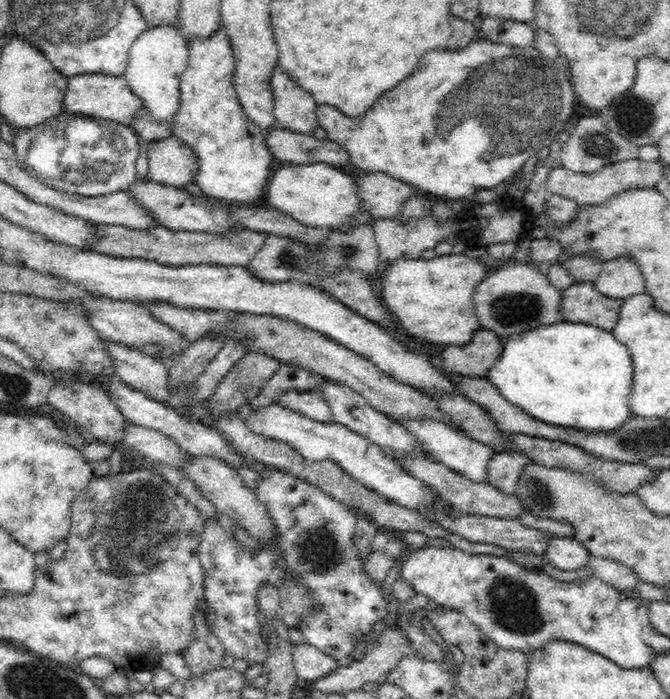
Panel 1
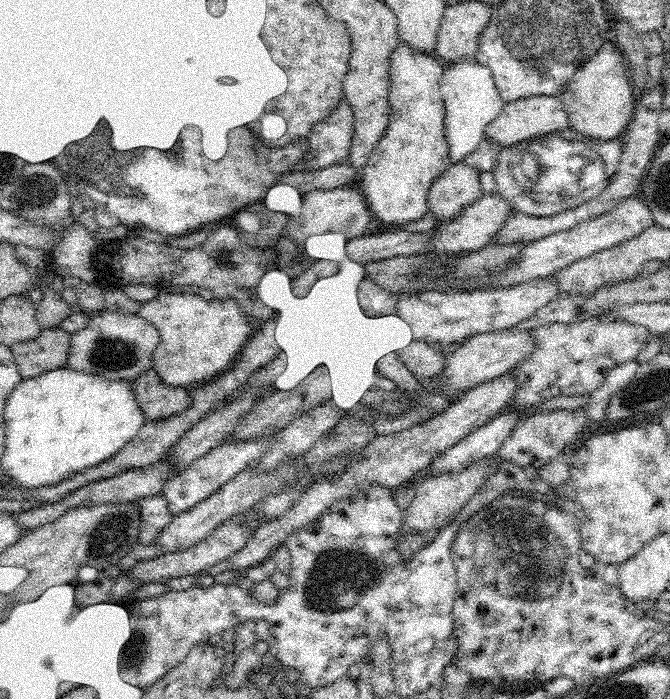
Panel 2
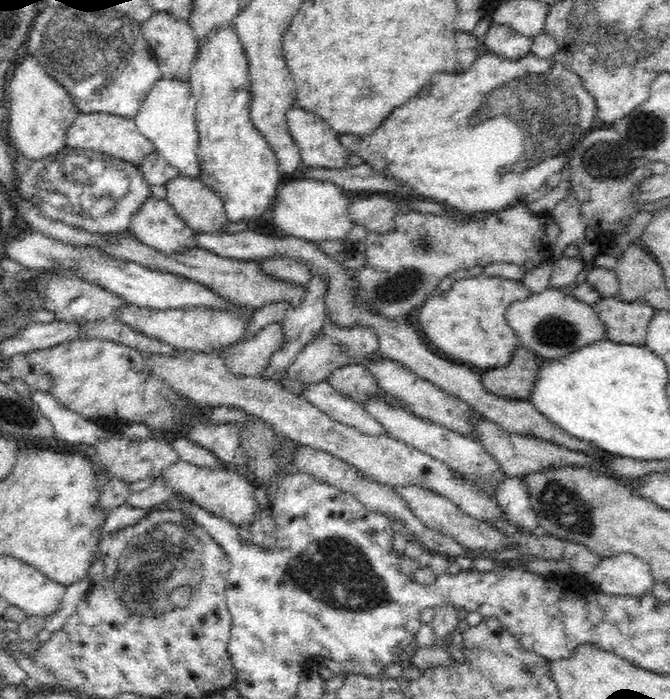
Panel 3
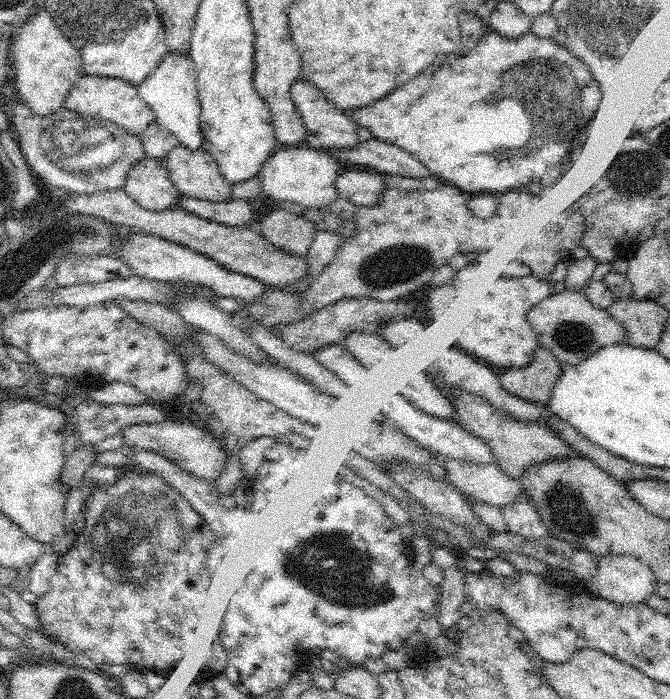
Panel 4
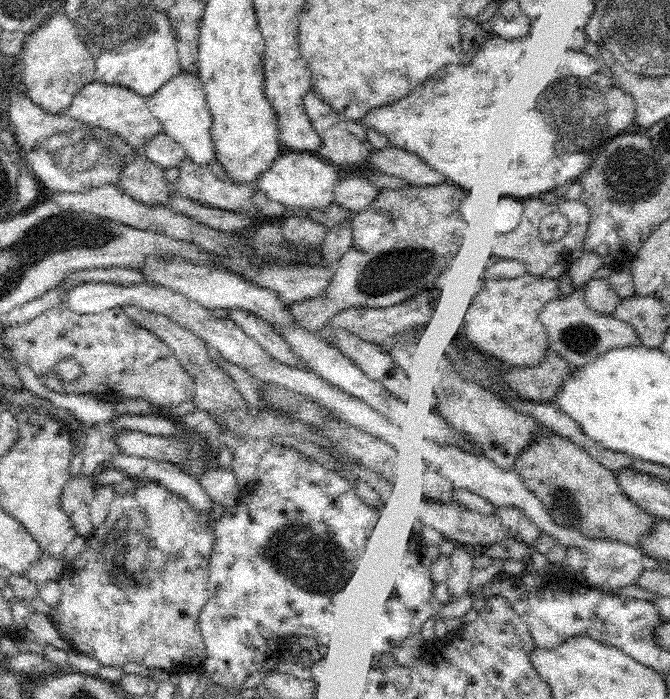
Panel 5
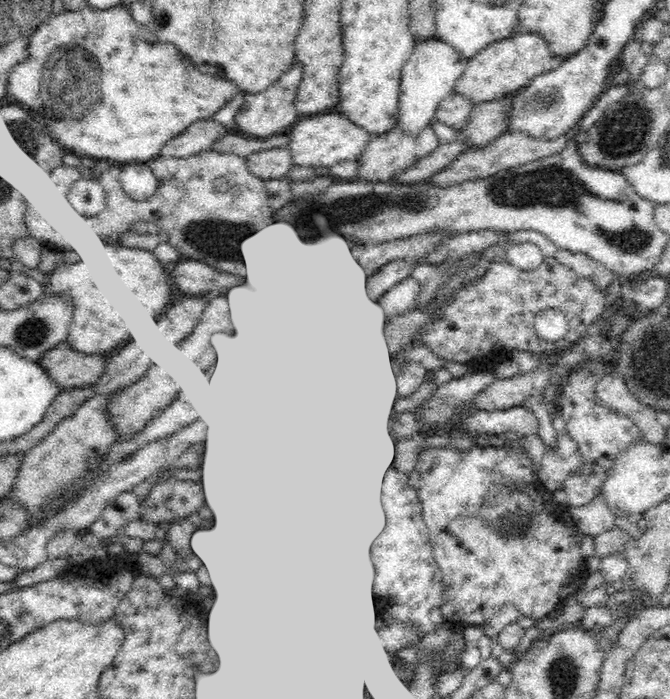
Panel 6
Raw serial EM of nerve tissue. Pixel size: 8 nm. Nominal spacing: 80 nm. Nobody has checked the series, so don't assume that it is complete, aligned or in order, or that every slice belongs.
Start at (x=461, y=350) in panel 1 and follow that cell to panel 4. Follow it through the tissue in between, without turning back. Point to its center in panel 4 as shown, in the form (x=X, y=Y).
(x=535, y=383)

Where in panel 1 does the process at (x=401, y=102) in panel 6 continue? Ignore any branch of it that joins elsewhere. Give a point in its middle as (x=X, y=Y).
(x=157, y=60)

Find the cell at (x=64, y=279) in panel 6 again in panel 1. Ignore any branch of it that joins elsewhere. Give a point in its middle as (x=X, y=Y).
(x=433, y=299)

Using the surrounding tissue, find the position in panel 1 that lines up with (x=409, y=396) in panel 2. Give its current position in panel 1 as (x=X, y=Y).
(x=232, y=369)

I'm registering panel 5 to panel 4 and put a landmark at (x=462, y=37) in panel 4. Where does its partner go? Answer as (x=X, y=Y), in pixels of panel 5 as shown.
(x=465, y=44)

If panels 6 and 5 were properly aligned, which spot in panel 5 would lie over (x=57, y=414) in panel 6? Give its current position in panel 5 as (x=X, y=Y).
(x=569, y=425)

